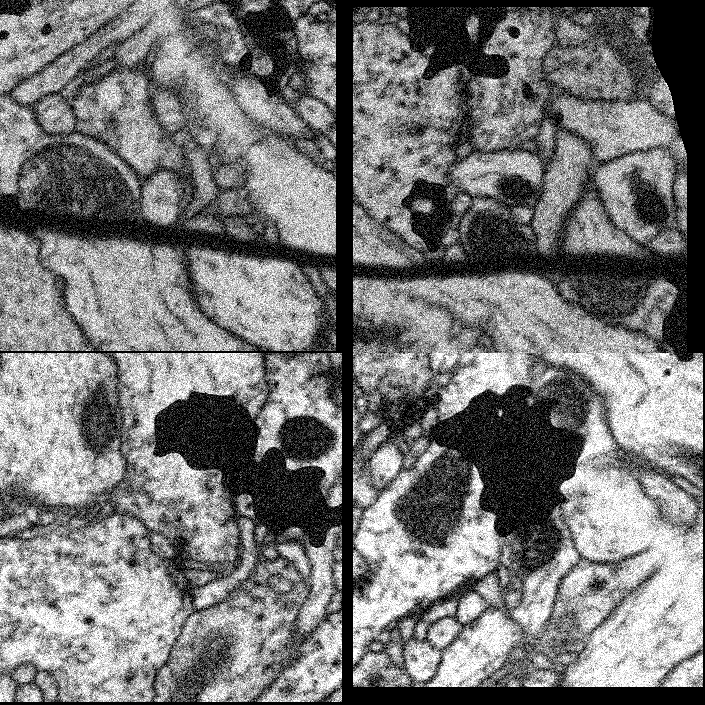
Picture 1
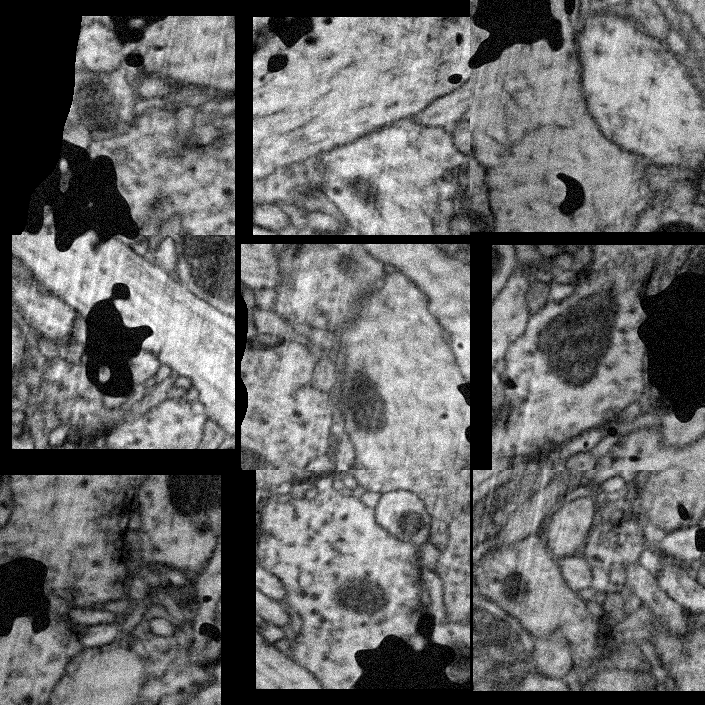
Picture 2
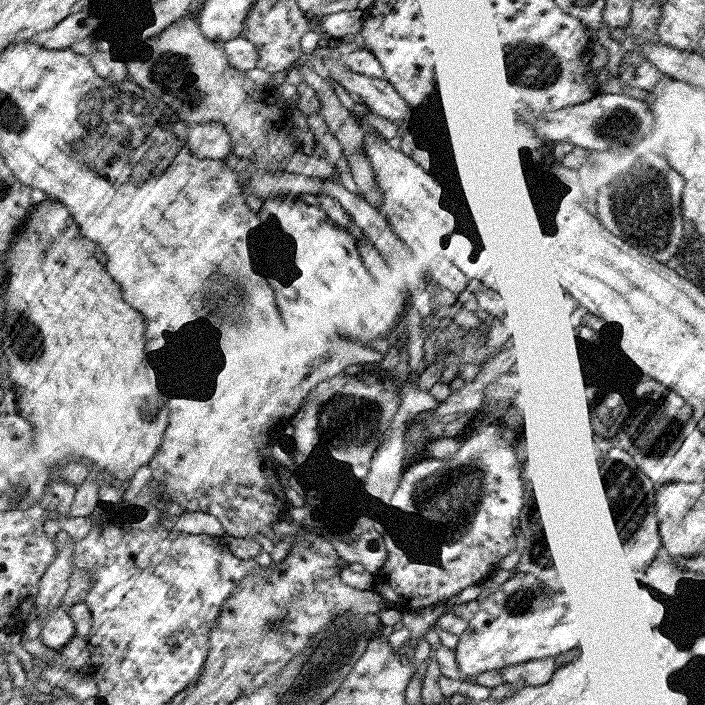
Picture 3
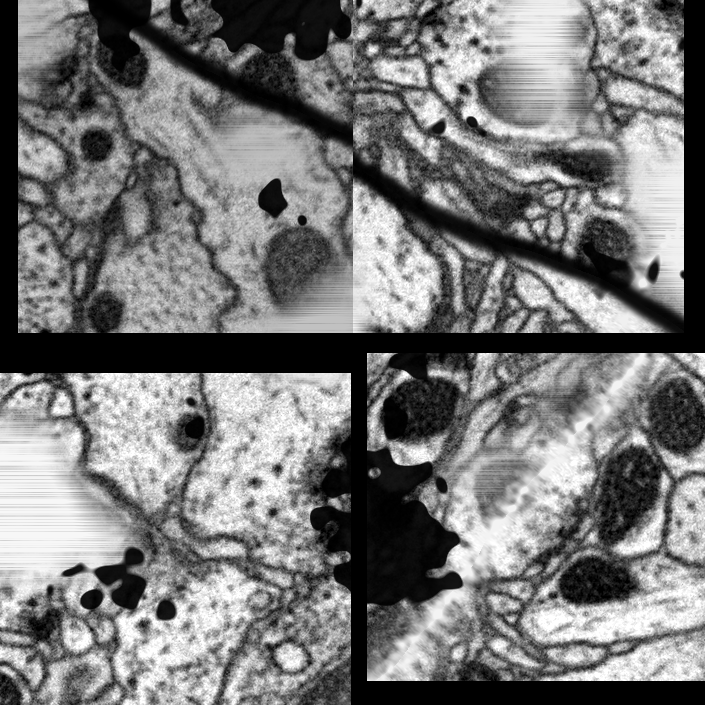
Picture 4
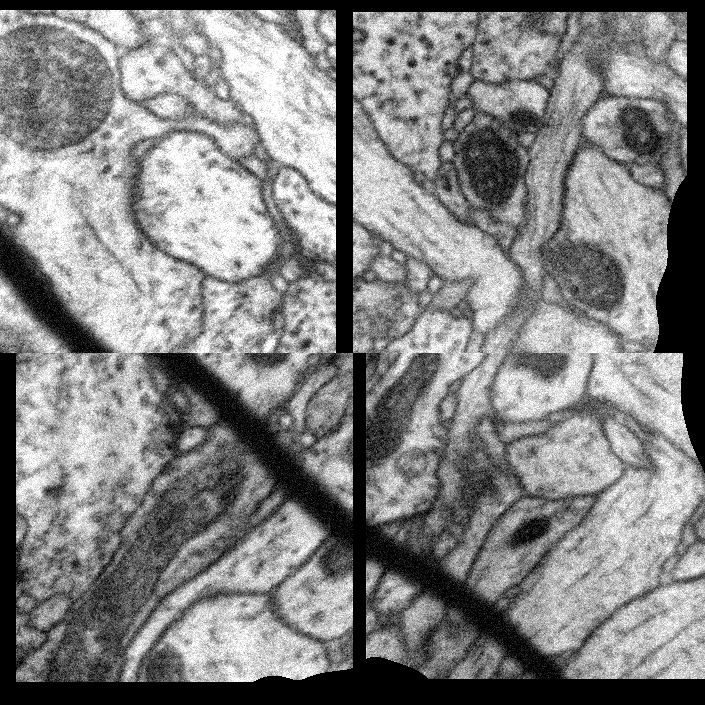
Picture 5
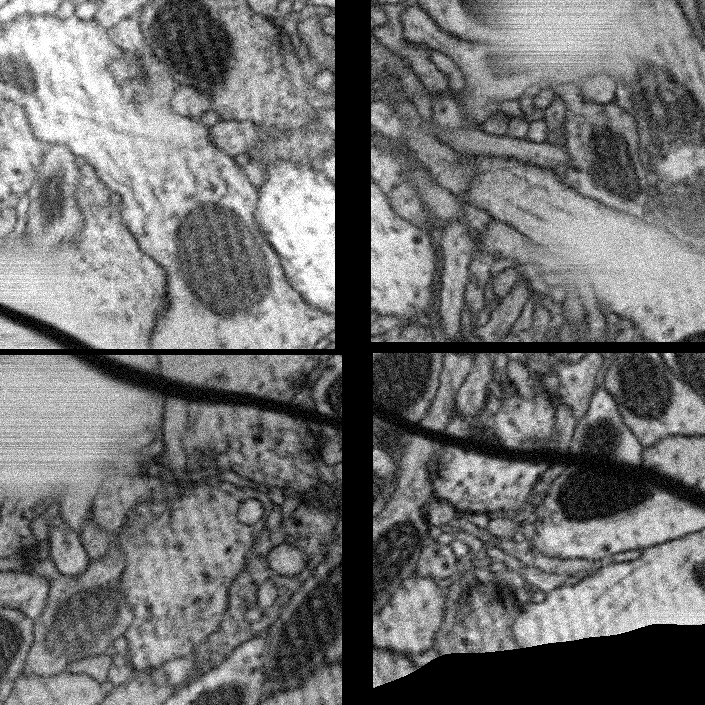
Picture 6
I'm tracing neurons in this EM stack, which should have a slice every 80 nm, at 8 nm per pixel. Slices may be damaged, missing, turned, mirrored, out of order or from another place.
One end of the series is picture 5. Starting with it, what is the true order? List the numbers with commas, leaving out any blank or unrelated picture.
5, 1, 2, 3, 4, 6

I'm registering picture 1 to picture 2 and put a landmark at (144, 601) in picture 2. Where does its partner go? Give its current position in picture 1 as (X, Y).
(261, 557)

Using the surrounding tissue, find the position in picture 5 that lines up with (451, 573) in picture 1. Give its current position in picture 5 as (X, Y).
(380, 512)

